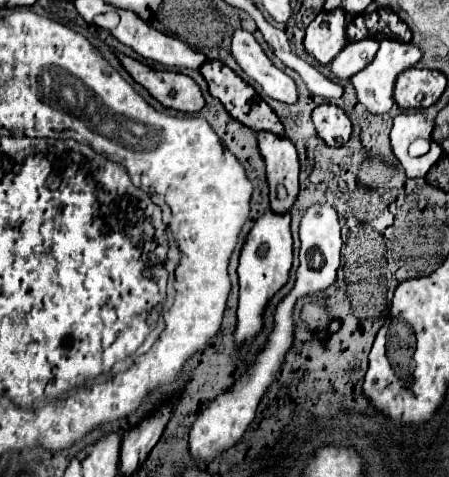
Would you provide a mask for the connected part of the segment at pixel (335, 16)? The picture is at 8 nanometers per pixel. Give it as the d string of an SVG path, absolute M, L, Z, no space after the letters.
M321 11L307 27L305 49L311 57L315 57L321 65L333 61L333 57L347 45L345 35L345 13Z

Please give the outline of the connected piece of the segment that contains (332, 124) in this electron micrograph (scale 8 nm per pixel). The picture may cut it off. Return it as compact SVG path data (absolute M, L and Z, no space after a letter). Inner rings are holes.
M325 103L313 109L313 123L319 133L319 137L331 145L331 147L341 147L343 143L349 141L351 135L351 121L345 115L343 109L337 105Z

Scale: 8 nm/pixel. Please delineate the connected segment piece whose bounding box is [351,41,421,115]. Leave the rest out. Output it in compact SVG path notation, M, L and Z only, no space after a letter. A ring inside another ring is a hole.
M381 41L379 43L379 51L375 55L375 59L361 69L359 73L355 73L351 77L351 83L355 87L357 93L357 101L371 113L371 115L381 115L387 113L393 107L393 85L399 73L403 73L405 69L411 69L417 61L421 59L421 51L413 45L413 43L401 43L401 41Z

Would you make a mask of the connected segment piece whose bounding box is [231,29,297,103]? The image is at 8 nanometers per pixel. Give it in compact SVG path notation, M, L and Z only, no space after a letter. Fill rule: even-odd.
M237 29L233 33L231 55L239 63L239 67L251 79L255 79L271 99L277 99L283 103L297 101L295 81L271 63L271 59L265 55L261 45L255 41L255 37L249 31Z

